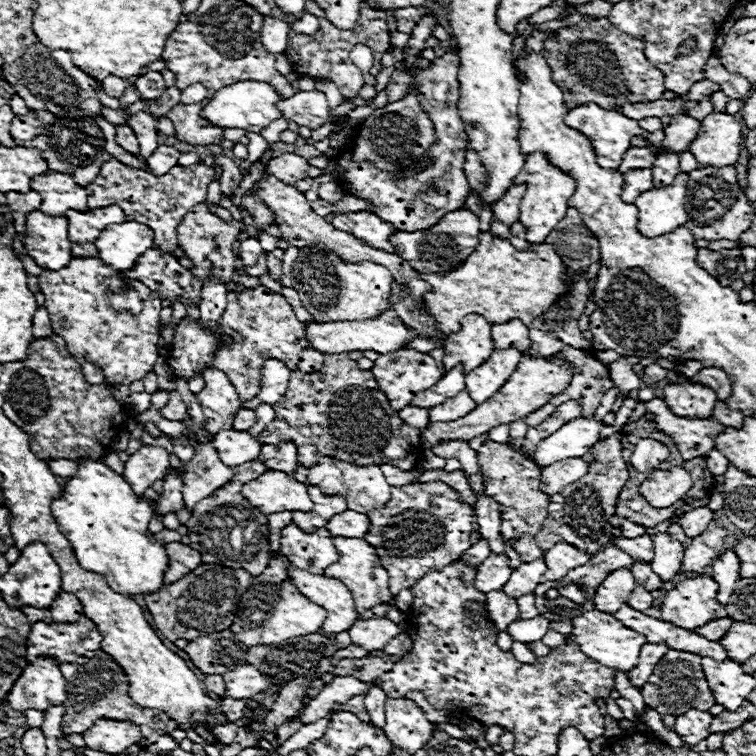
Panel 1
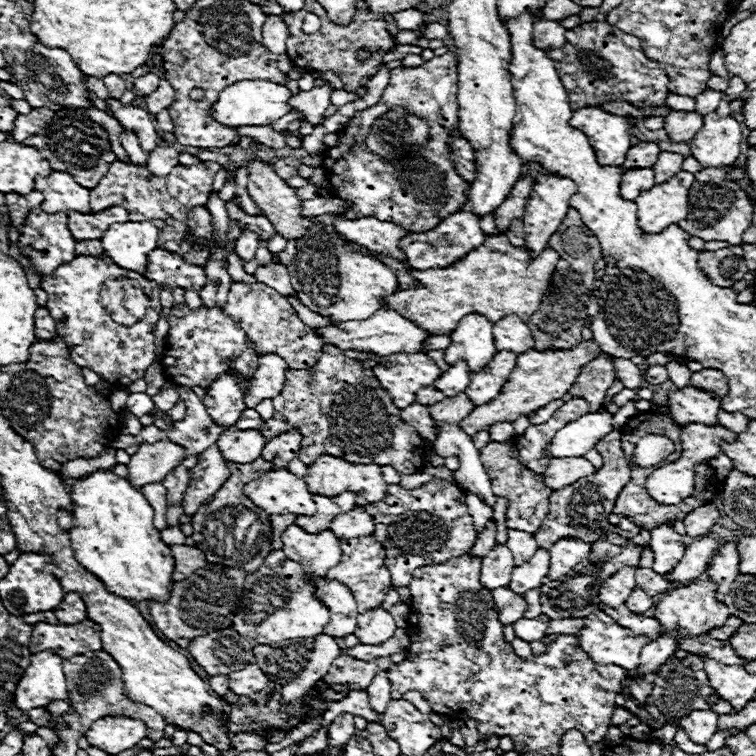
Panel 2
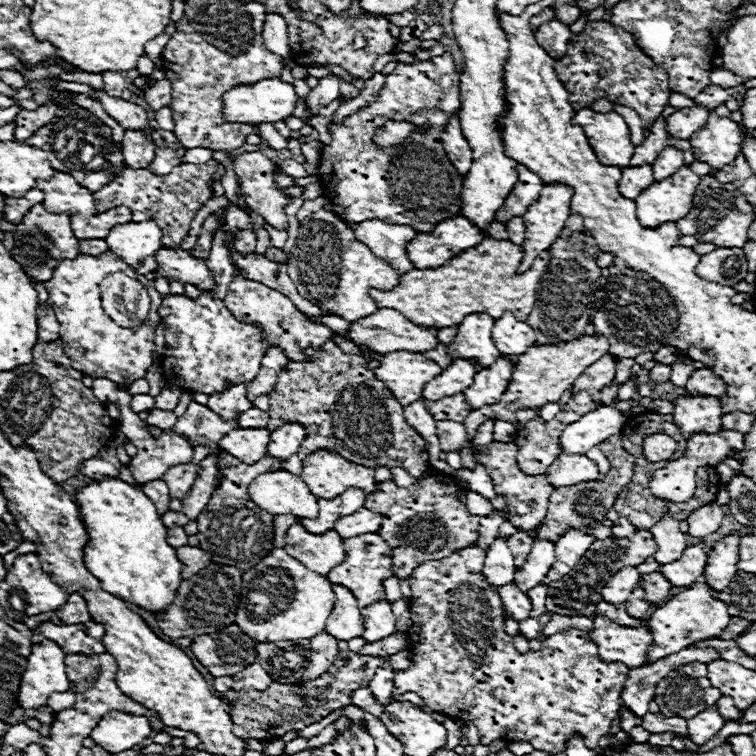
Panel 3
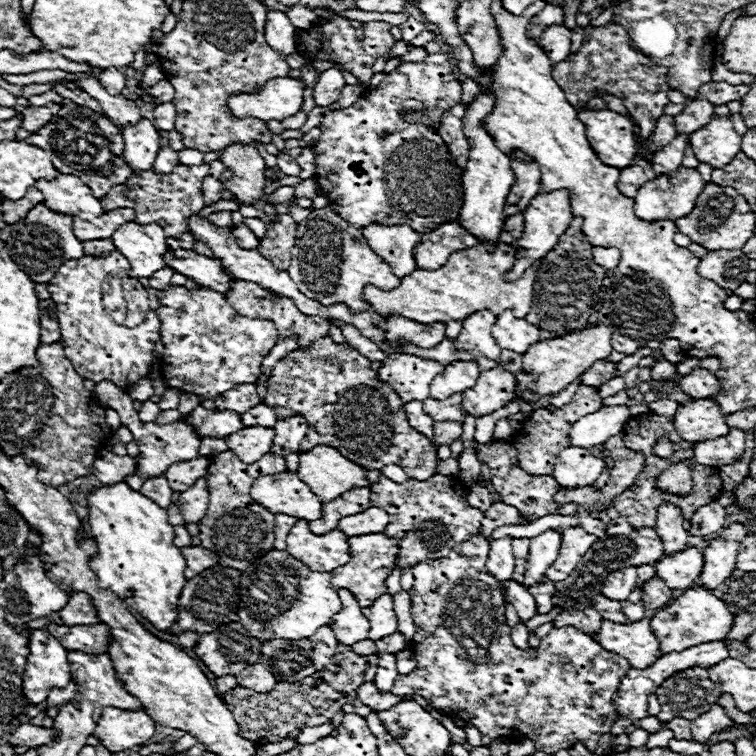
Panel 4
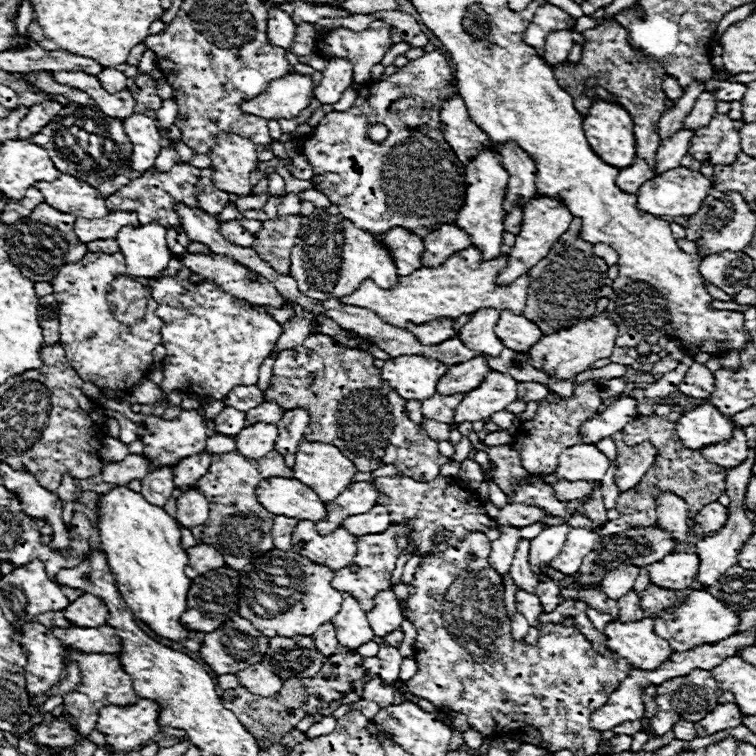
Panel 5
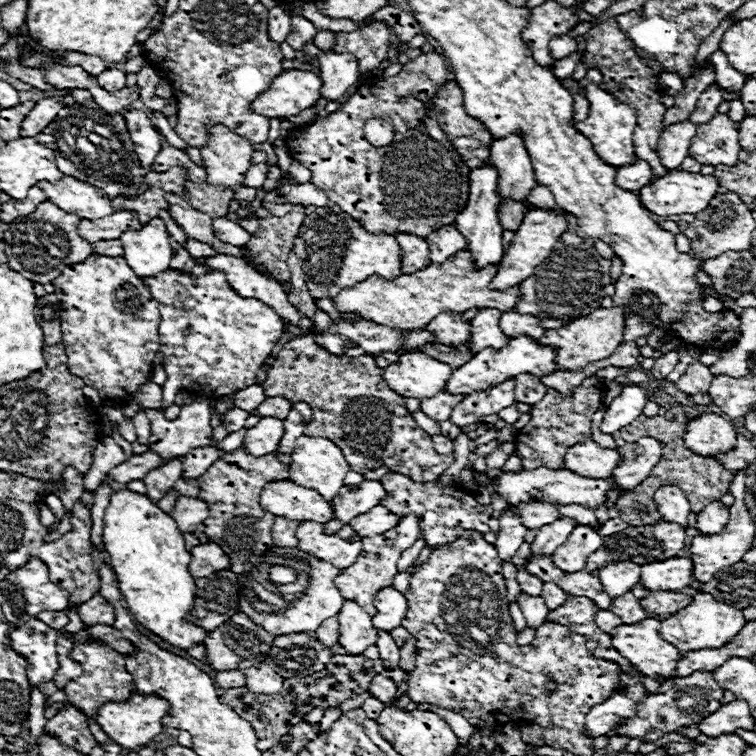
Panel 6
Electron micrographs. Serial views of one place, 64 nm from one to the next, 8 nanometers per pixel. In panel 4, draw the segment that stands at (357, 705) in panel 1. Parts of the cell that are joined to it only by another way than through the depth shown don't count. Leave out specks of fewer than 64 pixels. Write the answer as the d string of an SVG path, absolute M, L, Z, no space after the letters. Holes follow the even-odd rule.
M368 682L368 684L362 684L360 686L360 692L358 692L358 696L356 696L356 700L360 702L360 704L364 704L364 706L368 706L368 708L372 708L374 712L382 712L384 708L390 708L392 704L398 704L398 702L404 702L404 700L411 700L404 696L395 696L394 694L380 694L378 690L376 690L376 686L372 684L372 682Z

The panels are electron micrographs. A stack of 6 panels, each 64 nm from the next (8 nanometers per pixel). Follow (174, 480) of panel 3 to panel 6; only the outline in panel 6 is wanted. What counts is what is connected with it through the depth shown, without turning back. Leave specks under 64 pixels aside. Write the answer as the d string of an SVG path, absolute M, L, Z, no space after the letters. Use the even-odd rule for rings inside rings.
M208 446L208 448L196 448L194 452L188 452L182 460L182 480L196 480L200 478L216 458L220 458L224 452Z

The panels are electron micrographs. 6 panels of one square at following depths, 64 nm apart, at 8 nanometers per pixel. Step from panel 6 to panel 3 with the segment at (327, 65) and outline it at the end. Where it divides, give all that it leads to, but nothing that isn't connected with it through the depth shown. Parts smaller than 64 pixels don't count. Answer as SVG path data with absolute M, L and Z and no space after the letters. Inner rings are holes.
M326 76L318 82L316 88L312 88L308 92L308 96L304 98L306 110L308 114L314 114L314 110L328 106L332 100L336 100L340 96L338 92L338 78L336 76Z

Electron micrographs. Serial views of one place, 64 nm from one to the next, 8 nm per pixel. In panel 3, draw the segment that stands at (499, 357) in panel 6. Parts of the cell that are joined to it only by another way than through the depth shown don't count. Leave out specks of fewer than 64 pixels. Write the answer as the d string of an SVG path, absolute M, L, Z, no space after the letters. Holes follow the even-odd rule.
M454 360L436 380L424 386L424 400L440 400L444 396L454 396L472 386L476 368L468 360Z

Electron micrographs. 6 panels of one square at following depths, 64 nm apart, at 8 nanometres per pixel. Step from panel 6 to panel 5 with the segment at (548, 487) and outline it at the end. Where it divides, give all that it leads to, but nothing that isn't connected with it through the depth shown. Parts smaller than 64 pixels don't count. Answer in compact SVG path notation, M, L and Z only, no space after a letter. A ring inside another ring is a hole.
M536 474L536 476L542 476L548 484L552 484L556 498L560 502L582 498L586 494L592 494L594 488L596 488L594 482L564 482L564 480L558 480L554 474Z

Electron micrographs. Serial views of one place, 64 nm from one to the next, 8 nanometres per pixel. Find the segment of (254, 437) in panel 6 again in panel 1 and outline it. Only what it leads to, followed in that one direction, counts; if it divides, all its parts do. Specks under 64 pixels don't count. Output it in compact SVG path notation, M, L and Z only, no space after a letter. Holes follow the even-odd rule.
M220 430L216 438L212 440L212 446L216 448L220 460L228 466L240 466L244 462L252 462L260 454L260 442L252 438L248 432L236 432L236 430Z

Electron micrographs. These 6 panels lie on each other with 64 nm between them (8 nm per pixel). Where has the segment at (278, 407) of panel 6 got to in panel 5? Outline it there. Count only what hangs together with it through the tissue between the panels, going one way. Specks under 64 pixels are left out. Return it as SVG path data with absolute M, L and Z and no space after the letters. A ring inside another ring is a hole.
M264 402L264 404L258 404L256 408L252 408L252 410L246 412L246 422L248 422L248 424L256 424L256 422L278 424L282 416L284 416L284 412L282 412L276 404Z

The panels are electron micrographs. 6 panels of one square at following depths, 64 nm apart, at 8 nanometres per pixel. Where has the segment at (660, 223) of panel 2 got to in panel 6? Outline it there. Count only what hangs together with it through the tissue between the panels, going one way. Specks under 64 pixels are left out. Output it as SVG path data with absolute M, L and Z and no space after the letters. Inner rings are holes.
M672 170L668 176L662 176L660 180L652 180L644 188L640 188L640 202L646 210L658 216L680 216L680 214L698 214L702 212L708 202L714 198L718 188L716 176L704 176L704 174L692 174L686 170Z

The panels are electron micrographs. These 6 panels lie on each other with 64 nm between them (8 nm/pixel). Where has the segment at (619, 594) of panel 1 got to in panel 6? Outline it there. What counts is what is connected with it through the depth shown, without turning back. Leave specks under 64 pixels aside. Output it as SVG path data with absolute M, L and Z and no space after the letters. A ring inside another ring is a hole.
M614 562L600 570L600 582L608 596L616 598L624 592L632 590L632 586L640 580L640 566L634 562Z

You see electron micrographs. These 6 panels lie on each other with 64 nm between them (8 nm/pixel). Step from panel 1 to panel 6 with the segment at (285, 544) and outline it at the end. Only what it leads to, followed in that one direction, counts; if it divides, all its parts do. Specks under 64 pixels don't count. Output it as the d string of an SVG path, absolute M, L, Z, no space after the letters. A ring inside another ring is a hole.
M306 520L300 522L296 538L302 552L308 552L318 560L328 560L336 568L348 568L354 564L362 550L360 536L348 524L336 534L324 534L322 524Z

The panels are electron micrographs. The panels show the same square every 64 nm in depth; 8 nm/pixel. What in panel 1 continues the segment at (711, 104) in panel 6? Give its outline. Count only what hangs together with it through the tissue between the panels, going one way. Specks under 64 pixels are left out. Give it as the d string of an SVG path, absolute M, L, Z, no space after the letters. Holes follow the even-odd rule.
M678 114L672 116L670 126L664 128L664 140L662 140L662 152L686 152L688 144L696 138L696 132L700 128L700 122L686 116Z

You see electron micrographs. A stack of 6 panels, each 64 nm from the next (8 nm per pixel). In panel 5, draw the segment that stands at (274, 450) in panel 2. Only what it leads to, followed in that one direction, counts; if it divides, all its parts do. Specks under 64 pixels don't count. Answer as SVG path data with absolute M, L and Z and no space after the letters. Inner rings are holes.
M294 408L294 410L286 412L282 416L280 424L276 424L280 428L280 440L276 440L276 452L280 452L282 456L296 454L308 422L310 422L310 418L308 418L306 410L302 410L302 408Z

